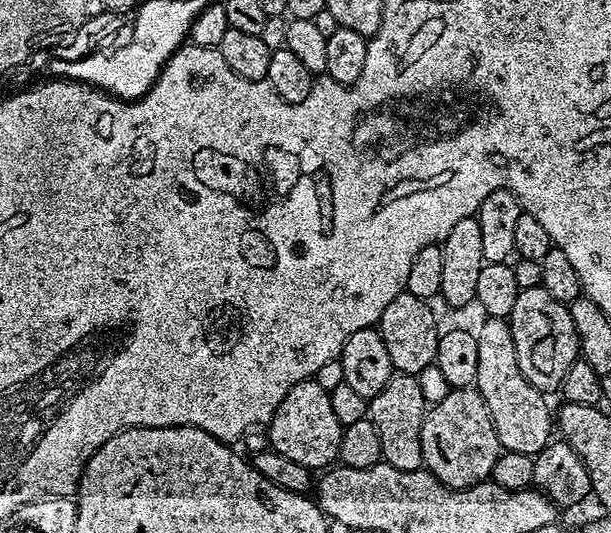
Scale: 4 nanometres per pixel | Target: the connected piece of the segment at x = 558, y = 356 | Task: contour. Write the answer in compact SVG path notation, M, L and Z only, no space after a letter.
M545 287L527 288L519 293L515 309L507 320L519 353L519 369L531 385L543 393L556 392L581 355L581 342L566 304L555 301Z

